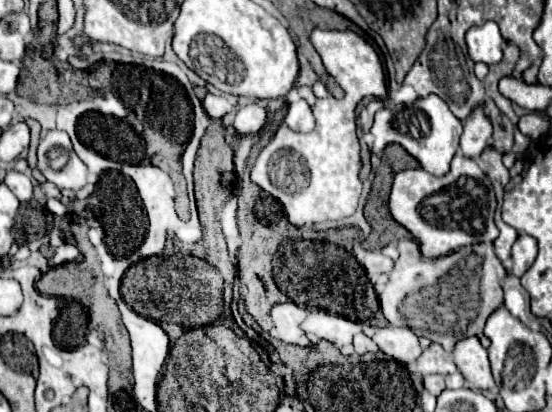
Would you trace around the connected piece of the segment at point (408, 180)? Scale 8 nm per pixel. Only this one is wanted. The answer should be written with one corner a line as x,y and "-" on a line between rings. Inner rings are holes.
461,152
455,154
451,162
451,170
441,178
431,176
423,168
409,168
395,174
395,182
389,196
389,210
391,210
391,216
401,226
405,226
413,234
413,238
419,242
419,248
425,258
439,258
459,250
459,246
467,246
475,242
495,242
499,236
499,230
493,222
493,214
495,214
493,186
489,178
481,172
481,168
475,164
475,160
469,160
-
445,188
455,190
455,218
447,218
447,222
443,218
441,222
437,222
437,218
427,220
421,210
425,200
439,192
445,192

